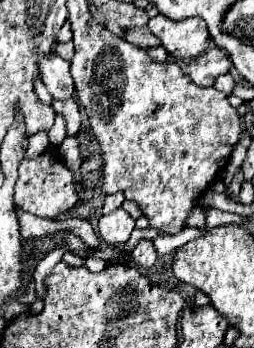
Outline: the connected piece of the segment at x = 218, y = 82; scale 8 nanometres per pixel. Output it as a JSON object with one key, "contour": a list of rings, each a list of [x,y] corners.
{"contour":[[[225,73],[225,75],[219,75],[219,79],[215,79],[213,85],[215,85],[215,89],[231,95],[231,91],[233,91],[233,87],[235,87],[235,79],[233,79],[229,73]]]}

